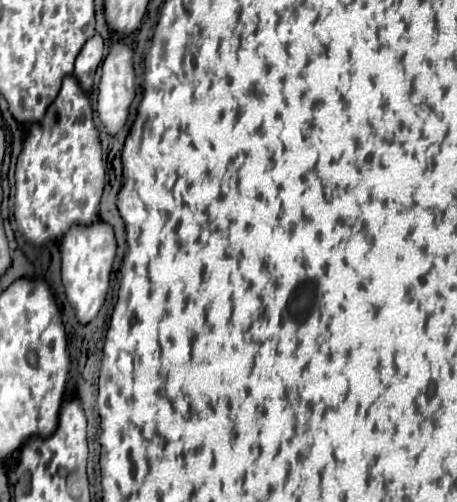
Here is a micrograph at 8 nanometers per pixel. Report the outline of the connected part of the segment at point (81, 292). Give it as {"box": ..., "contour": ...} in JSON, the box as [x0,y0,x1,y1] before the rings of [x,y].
{"box":[60,219,116,323],"contour":[[[100,219],[90,225],[78,225],[78,223],[72,225],[72,229],[68,229],[68,233],[60,243],[60,255],[62,255],[62,283],[68,301],[74,307],[78,321],[90,323],[98,315],[110,285],[110,271],[116,257],[116,239],[112,225]]]}

